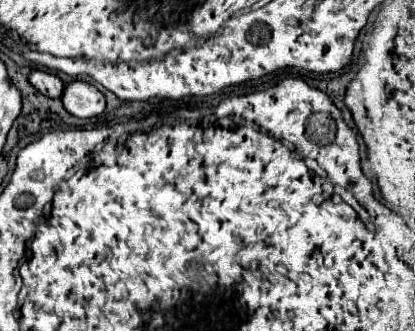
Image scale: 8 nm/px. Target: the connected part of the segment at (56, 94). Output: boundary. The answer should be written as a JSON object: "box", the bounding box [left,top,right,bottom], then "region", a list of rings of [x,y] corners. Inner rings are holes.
{"box":[29,71,65,99],"region":[[[33,71],[31,77],[29,77],[29,83],[31,83],[39,93],[43,93],[43,95],[47,95],[47,97],[51,97],[51,99],[59,99],[61,93],[63,93],[63,89],[65,89],[63,81],[61,81],[57,75],[45,73],[45,71]]]}

